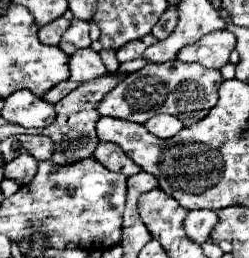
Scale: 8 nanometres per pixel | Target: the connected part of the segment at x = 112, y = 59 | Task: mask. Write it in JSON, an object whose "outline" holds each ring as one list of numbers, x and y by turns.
{"outline":[[102,49,102,51,100,51,100,57,102,57,102,61,104,61,104,65,108,67,110,73,114,73,114,71,120,67,120,61,116,59,116,51,112,51,112,49]]}

